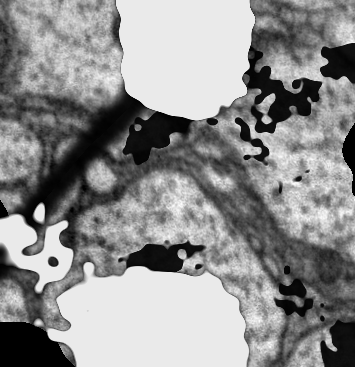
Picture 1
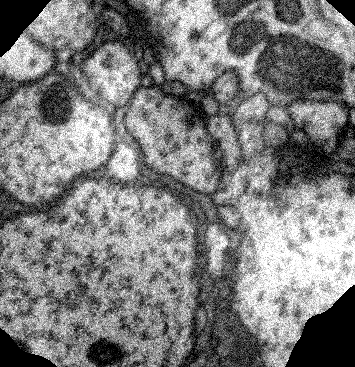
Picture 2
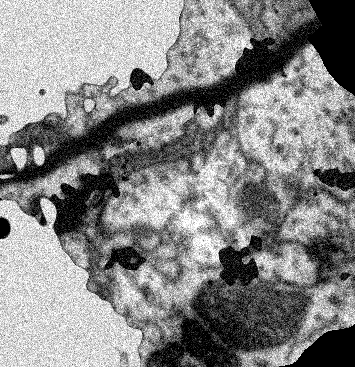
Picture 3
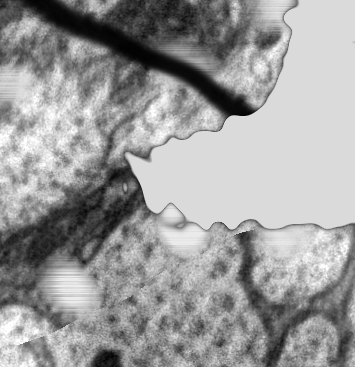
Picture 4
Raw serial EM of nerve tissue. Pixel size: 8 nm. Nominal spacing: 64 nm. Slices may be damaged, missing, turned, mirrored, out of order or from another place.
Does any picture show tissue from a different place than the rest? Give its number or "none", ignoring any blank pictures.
none

